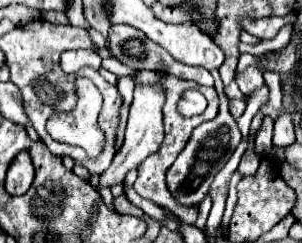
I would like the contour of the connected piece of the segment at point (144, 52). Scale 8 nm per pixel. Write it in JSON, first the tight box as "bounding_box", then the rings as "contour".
{"bounding_box":[107,25,213,85],"contour":[[[111,25],[111,33],[107,39],[107,47],[115,59],[129,65],[131,69],[165,69],[169,75],[181,79],[193,79],[201,85],[213,85],[213,77],[203,67],[189,67],[175,61],[165,49],[155,45],[145,33],[139,33],[131,25]]]}

